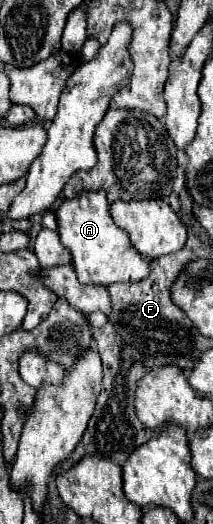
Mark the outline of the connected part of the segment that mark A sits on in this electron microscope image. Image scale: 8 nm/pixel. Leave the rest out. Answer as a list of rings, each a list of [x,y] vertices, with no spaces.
[[[105,190],[83,192],[81,196],[65,200],[55,214],[61,242],[71,252],[73,268],[83,284],[109,286],[117,282],[137,282],[149,276],[149,260],[133,248],[129,234],[123,228],[117,228],[109,212]]]

